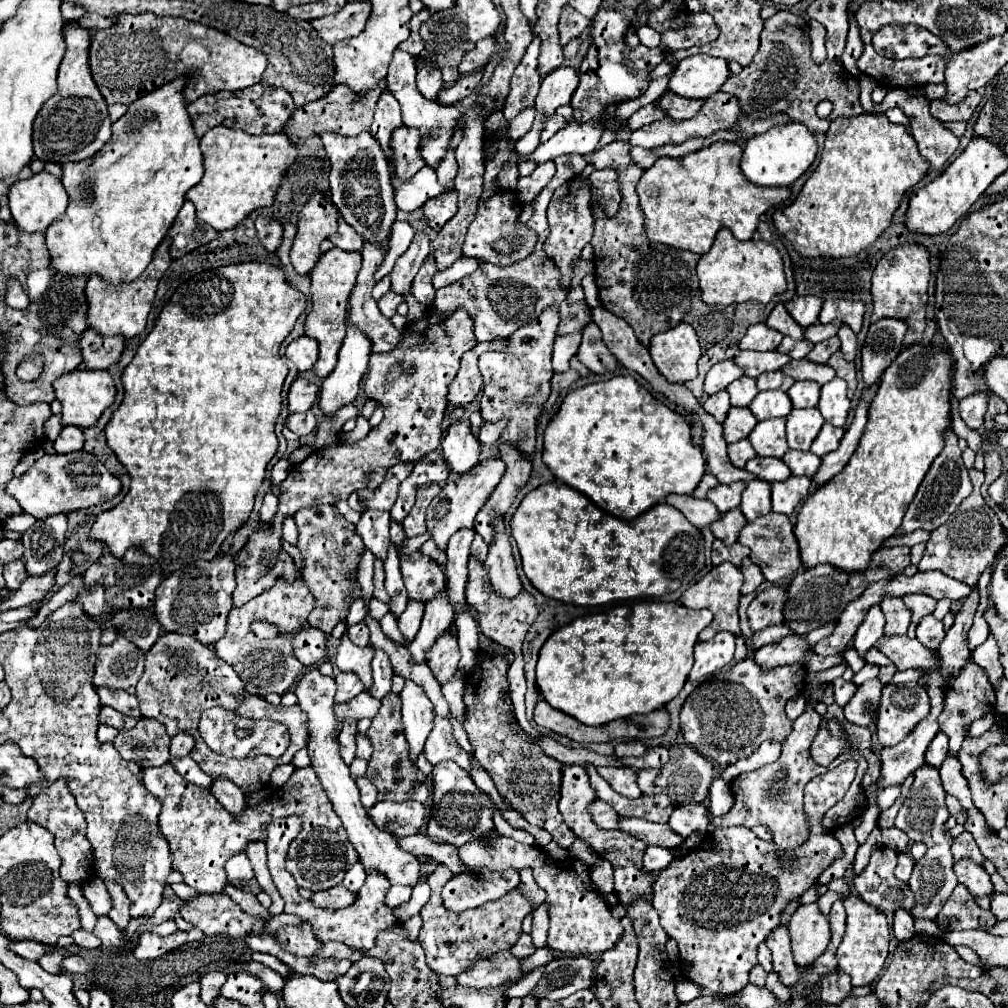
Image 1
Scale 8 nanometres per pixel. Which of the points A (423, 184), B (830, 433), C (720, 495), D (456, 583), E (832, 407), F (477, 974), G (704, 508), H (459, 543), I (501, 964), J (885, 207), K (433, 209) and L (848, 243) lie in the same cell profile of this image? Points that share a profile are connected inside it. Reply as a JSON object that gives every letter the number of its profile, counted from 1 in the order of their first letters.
{"A":1,"B":2,"C":3,"D":4,"E":5,"F":6,"G":7,"H":4,"I":6,"J":8,"K":9,"L":8}

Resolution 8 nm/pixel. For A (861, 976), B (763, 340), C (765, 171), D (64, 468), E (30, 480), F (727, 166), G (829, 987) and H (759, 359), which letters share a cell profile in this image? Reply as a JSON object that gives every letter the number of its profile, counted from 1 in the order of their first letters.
{"A":1,"B":2,"C":3,"D":4,"E":4,"F":5,"G":6,"H":7}

